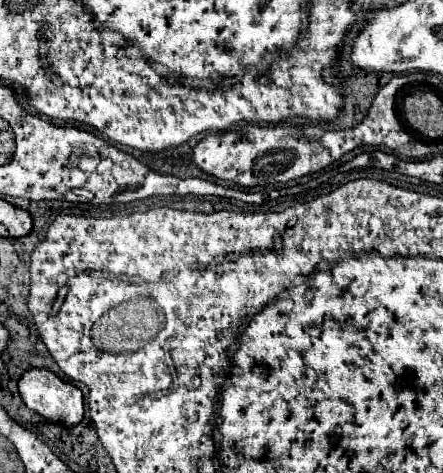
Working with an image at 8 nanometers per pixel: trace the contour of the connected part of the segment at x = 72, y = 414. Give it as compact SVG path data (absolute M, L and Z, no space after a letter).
M30 368L28 372L22 374L22 378L18 382L18 388L20 388L20 396L22 396L24 404L30 410L38 412L40 416L48 418L50 422L56 422L56 424L62 424L62 426L76 426L76 424L80 424L80 420L84 416L82 390L76 388L74 384L70 384L70 382L64 382L54 372L50 372L46 368Z

